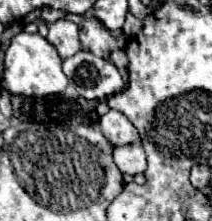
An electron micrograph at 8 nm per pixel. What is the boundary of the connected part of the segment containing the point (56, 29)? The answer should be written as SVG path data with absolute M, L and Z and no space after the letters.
M57 20L57 22L49 24L47 40L49 40L49 44L55 46L55 50L59 52L59 56L63 60L73 56L77 50L81 50L79 28L77 28L77 24L73 24L69 20Z

